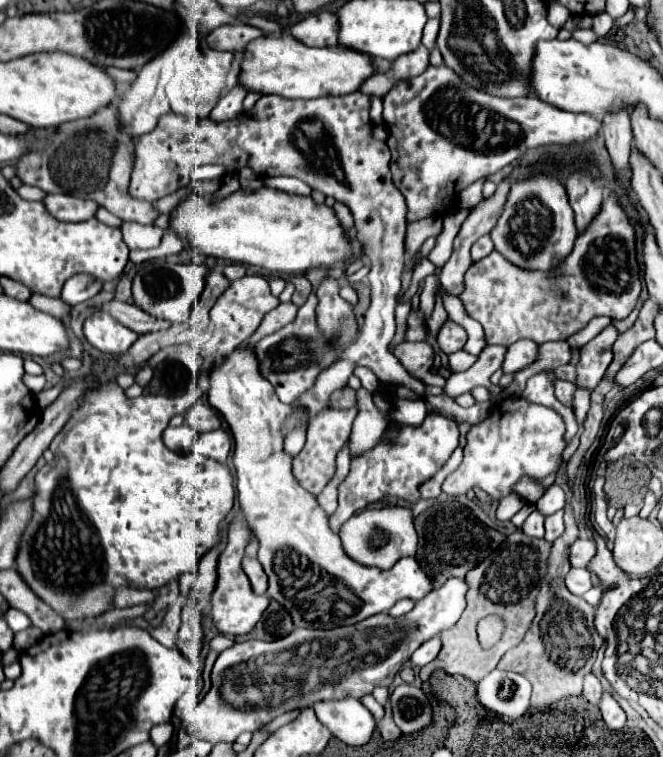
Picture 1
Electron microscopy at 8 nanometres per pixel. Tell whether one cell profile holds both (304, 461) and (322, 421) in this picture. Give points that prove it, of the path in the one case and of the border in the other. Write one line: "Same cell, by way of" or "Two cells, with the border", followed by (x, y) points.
Same cell, by way of (311, 442)

